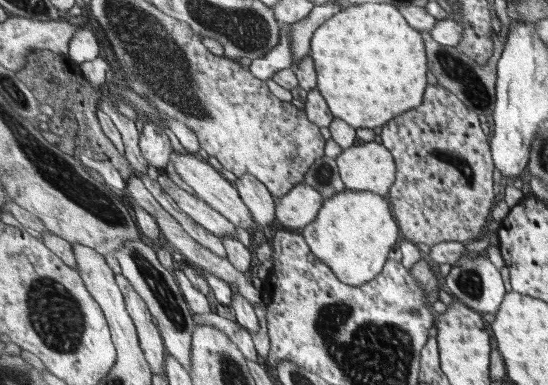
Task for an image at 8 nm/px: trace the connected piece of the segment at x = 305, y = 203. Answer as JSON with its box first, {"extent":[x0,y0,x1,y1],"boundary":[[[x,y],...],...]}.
{"extent":[276,181,326,232],"boundary":[[[303,181],[287,195],[276,198],[277,219],[283,227],[299,232],[317,219],[326,199],[316,187]]]}

